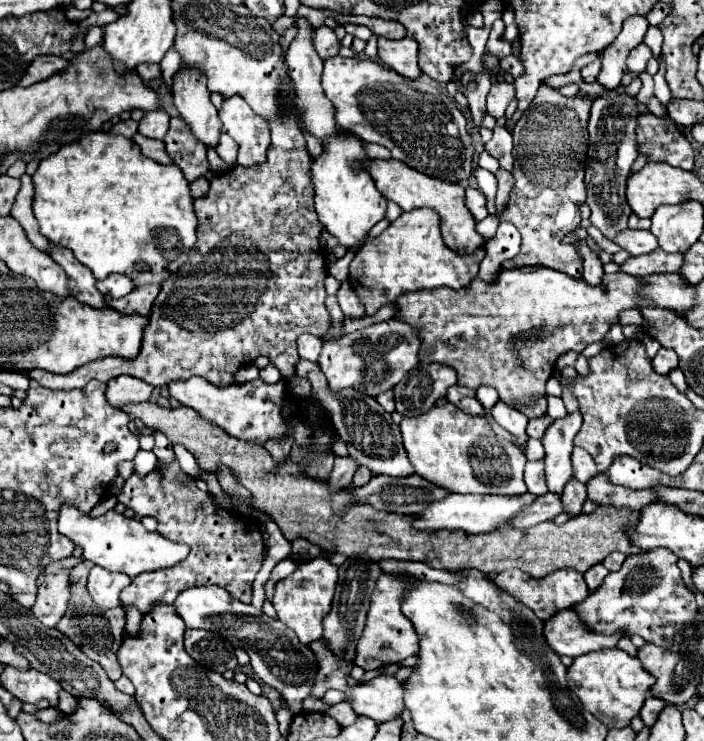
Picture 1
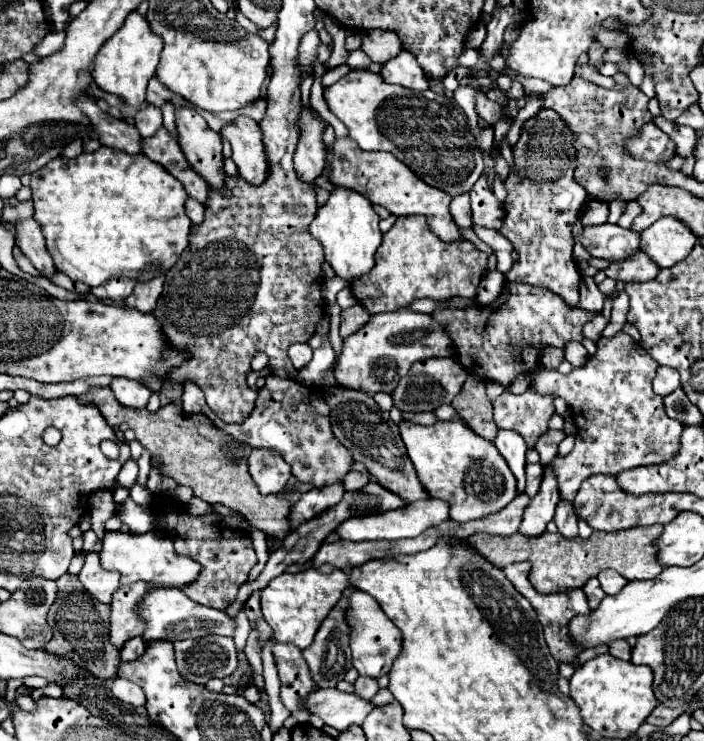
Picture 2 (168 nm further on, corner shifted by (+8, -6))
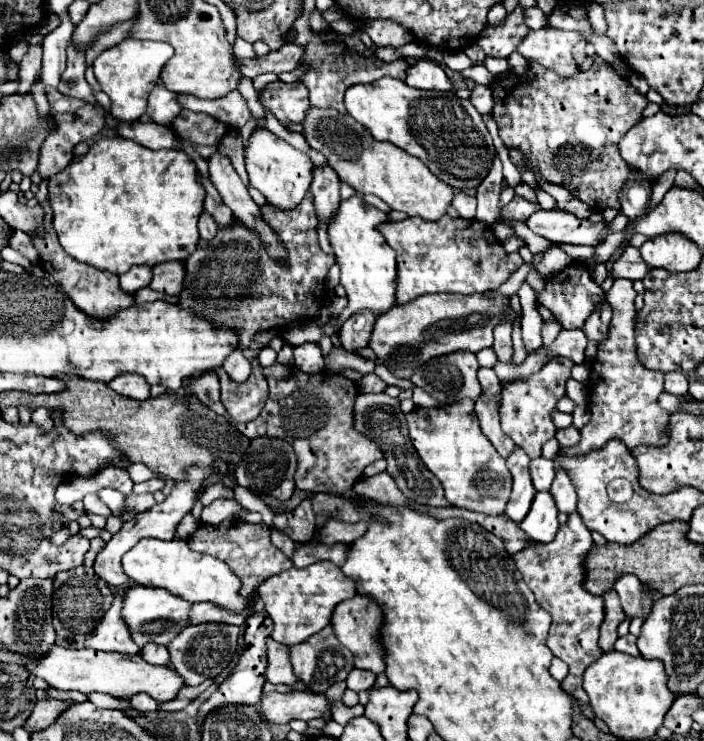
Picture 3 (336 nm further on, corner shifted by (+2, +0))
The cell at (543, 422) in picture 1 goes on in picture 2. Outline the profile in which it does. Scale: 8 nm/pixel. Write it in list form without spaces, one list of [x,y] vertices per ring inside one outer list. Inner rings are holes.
[[[548,429],[548,431],[538,439],[536,451],[538,451],[538,455],[540,455],[540,463],[542,463],[542,465],[548,465],[548,463],[556,457],[558,445],[560,445],[560,441],[562,441],[564,437],[566,437],[564,431],[552,431],[552,429]]]

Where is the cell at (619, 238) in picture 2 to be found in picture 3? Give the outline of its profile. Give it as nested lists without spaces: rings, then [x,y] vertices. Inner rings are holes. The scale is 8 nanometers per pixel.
[[[552,209],[534,213],[526,225],[544,239],[552,243],[570,243],[570,245],[600,245],[604,237],[610,235],[608,223],[590,223],[588,219],[578,219],[572,213]]]

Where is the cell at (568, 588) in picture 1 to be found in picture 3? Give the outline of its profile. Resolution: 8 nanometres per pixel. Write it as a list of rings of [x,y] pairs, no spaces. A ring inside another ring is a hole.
[[[574,511],[568,515],[568,521],[558,529],[552,542],[528,545],[526,549],[512,555],[516,567],[524,575],[524,581],[536,595],[538,605],[542,605],[552,615],[548,647],[556,657],[560,657],[570,667],[568,677],[562,681],[562,689],[586,705],[582,713],[588,719],[594,719],[594,713],[582,689],[582,673],[592,661],[596,661],[602,655],[602,649],[598,647],[598,627],[602,623],[602,597],[586,593],[586,589],[582,589],[582,579],[584,579],[582,561],[585,561],[591,547],[590,531],[586,529],[582,517]]]

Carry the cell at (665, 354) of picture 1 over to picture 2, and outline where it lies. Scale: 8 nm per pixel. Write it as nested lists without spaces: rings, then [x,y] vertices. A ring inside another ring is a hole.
[[[658,367],[656,379],[654,379],[654,391],[658,395],[670,395],[680,387],[680,375],[676,369],[670,367]]]

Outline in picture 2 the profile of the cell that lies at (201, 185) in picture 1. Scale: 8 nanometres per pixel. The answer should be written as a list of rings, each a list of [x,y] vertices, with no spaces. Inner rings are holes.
[[[188,199],[186,201],[186,213],[190,215],[194,225],[200,225],[204,221],[204,207],[196,199]]]

